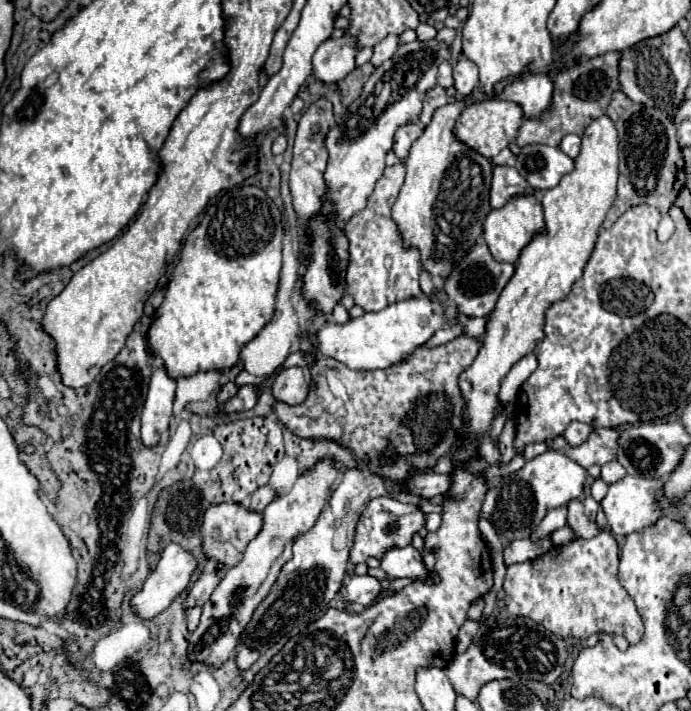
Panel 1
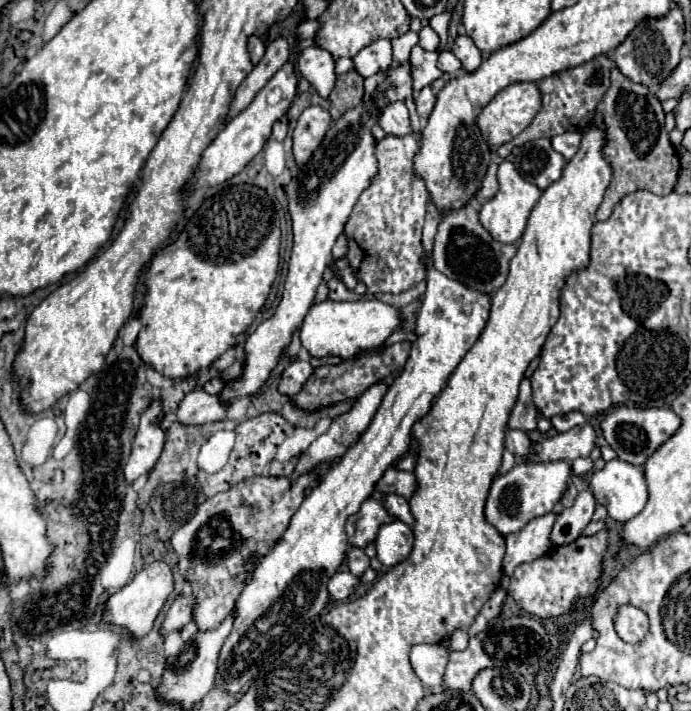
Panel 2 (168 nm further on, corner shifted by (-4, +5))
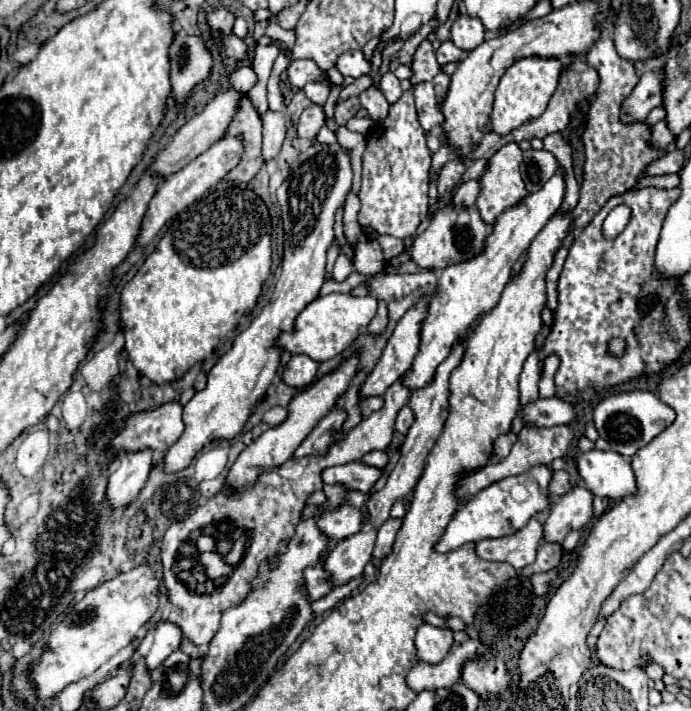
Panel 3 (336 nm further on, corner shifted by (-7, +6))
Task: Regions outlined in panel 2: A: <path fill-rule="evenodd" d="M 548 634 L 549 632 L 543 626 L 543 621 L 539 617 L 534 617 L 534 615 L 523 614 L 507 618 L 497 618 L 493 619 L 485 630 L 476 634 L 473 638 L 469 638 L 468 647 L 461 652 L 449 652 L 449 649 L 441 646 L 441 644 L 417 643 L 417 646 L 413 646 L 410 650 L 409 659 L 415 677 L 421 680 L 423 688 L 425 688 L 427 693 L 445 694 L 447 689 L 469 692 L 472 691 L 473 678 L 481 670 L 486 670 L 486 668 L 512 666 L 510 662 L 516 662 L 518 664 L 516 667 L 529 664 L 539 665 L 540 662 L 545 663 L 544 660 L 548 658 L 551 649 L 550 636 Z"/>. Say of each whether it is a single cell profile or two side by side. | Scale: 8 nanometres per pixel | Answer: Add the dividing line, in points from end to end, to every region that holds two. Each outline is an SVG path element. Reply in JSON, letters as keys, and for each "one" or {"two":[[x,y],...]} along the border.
{"A":{"two":[[449,652],[443,673],[443,683],[447,688]]}}

